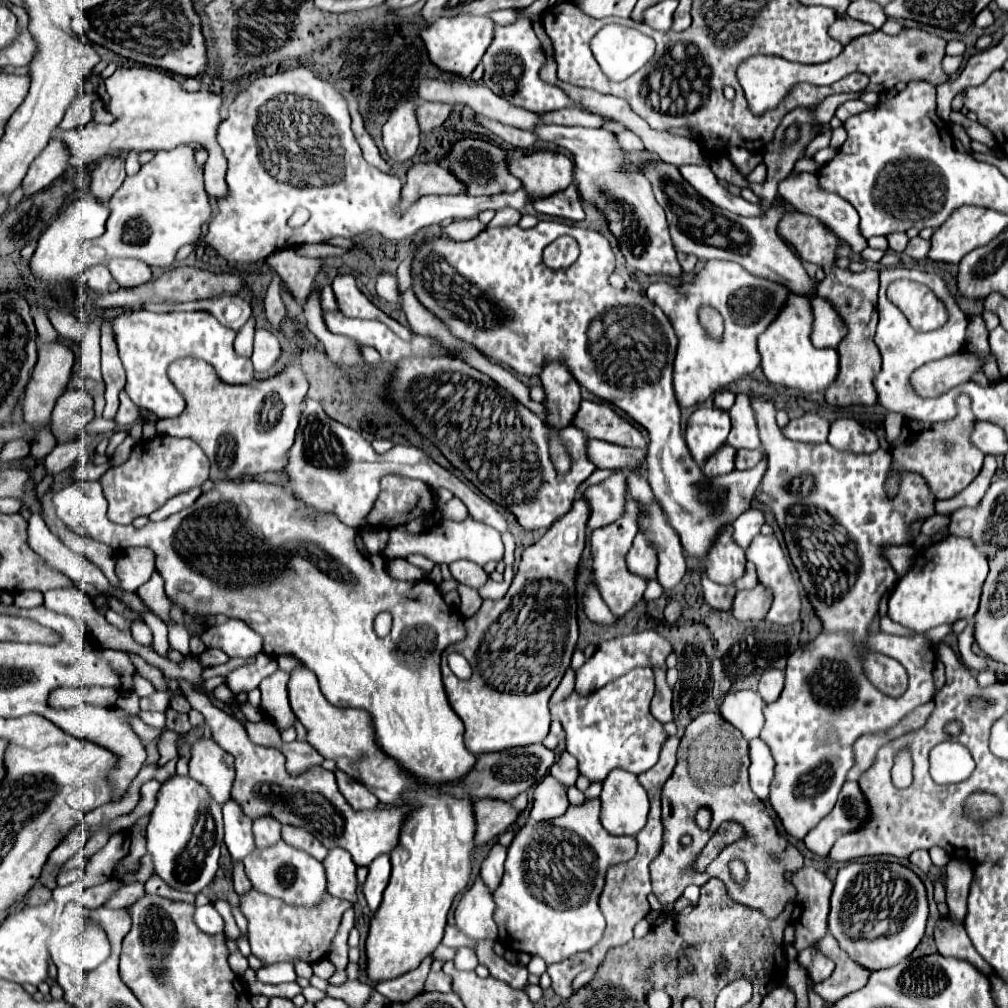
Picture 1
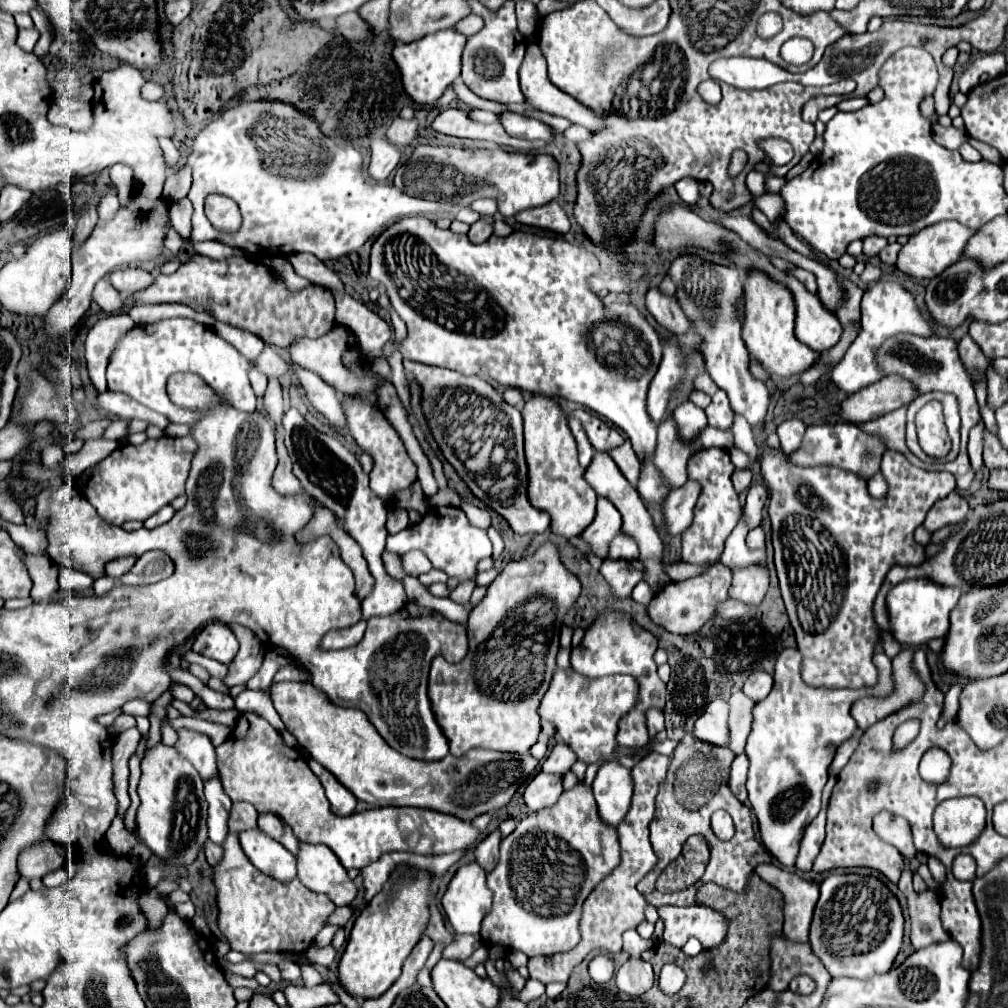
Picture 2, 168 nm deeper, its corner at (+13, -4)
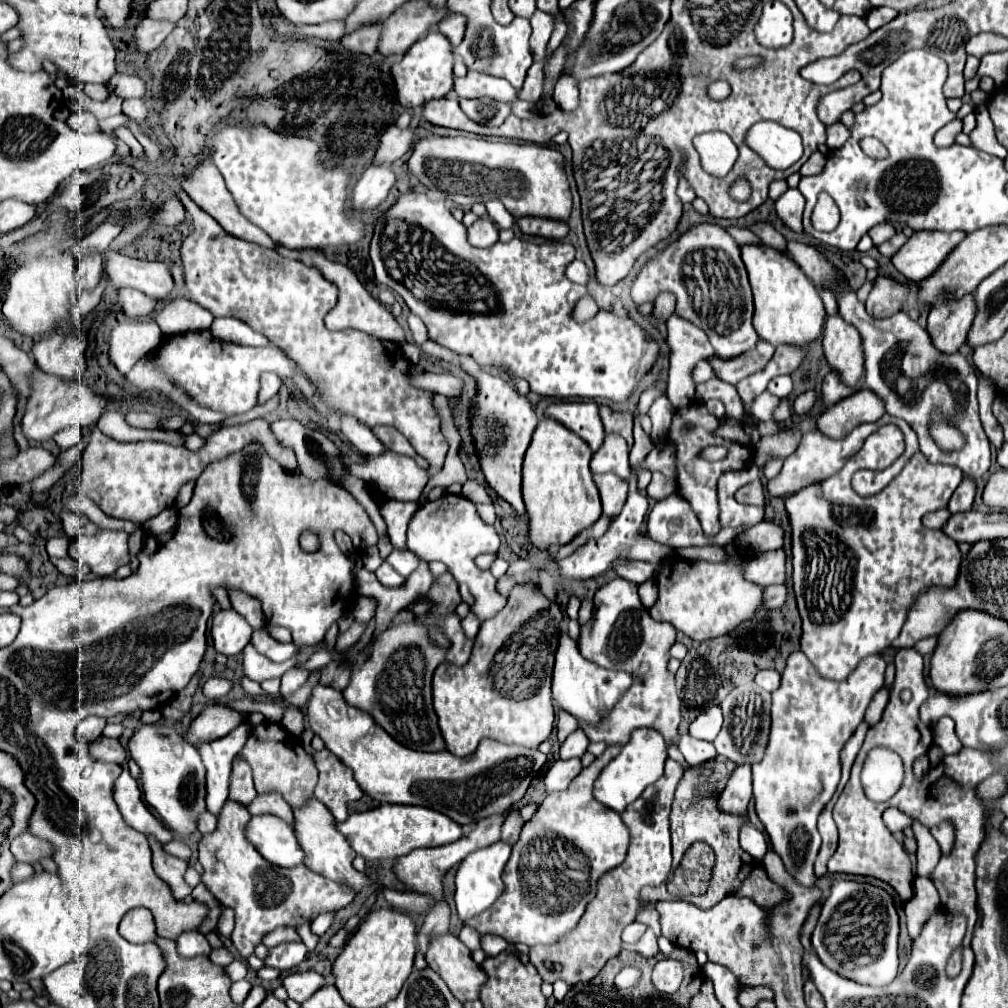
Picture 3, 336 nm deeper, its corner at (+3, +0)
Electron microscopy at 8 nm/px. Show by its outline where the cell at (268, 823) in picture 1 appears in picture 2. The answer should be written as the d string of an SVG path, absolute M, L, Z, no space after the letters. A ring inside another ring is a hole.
M236 802L230 810L230 820L228 820L228 826L230 826L230 832L234 834L240 834L244 830L252 830L256 828L256 822L258 822L258 812L252 804L248 802Z

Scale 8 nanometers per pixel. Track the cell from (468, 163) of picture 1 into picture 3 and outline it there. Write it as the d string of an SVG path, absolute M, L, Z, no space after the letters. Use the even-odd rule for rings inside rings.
M490 200L486 202L488 214L490 218L500 226L500 228L512 228L514 226L514 218L510 216L510 212L504 208L504 204L500 200Z

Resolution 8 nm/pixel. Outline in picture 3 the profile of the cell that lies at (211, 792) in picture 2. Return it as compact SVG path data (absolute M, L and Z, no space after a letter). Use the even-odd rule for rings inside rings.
M244 722L224 738L206 742L202 746L194 744L194 748L202 754L202 762L206 766L206 806L216 816L228 800L232 760L246 744L250 730L252 728L248 726L248 722Z

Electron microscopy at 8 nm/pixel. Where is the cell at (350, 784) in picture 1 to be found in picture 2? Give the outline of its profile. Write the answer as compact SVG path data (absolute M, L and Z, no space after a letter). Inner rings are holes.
M310 760L310 770L320 778L324 790L326 790L326 798L330 800L330 806L332 806L332 812L334 814L340 814L340 816L348 816L354 812L356 808L356 796L344 788L334 774L330 774L324 766L320 766L316 760Z

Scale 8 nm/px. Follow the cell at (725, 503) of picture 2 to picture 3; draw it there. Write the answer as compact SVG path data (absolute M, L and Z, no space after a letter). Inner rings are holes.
M692 402L692 406L688 406L686 410L676 410L670 430L668 430L668 440L674 444L676 448L676 468L678 468L678 494L682 494L682 498L686 498L690 502L690 508L694 510L694 514L698 514L698 520L706 532L706 536L714 536L720 530L718 524L718 492L716 492L716 482L720 478L722 472L726 470L742 470L746 466L746 462L752 462L752 448L748 444L740 444L734 440L724 440L718 434L714 434L714 430L718 428L718 418L712 416L706 406L702 402ZM686 424L694 424L694 430L686 430ZM708 444L728 444L730 454L728 458L724 458L722 462L704 462L700 458L700 450Z

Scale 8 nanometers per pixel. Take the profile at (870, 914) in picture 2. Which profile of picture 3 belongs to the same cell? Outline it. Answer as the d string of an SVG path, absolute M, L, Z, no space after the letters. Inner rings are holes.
M836 880L812 932L812 948L832 972L866 986L886 986L898 972L898 914L888 892L870 884Z

